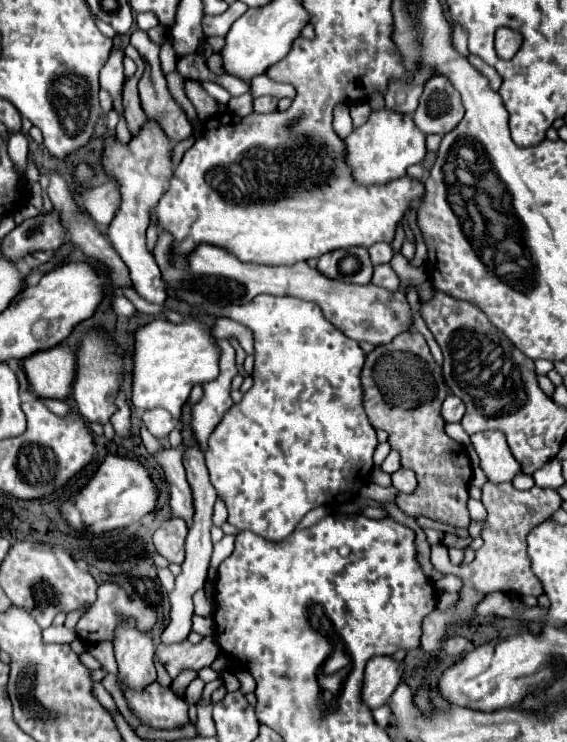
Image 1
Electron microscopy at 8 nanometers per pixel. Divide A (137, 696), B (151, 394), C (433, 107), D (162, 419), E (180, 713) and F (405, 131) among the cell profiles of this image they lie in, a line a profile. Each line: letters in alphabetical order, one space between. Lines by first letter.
A E
B
C
D
F

